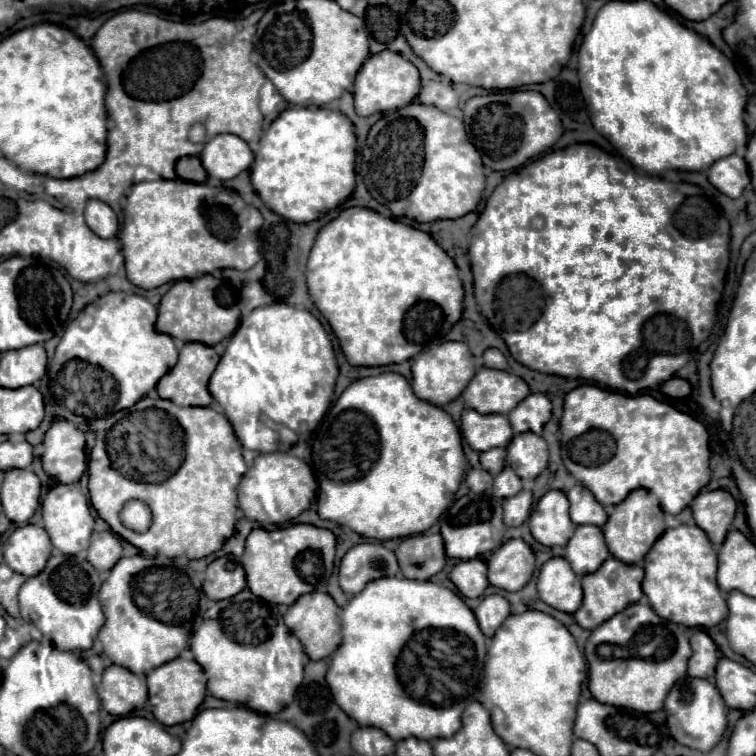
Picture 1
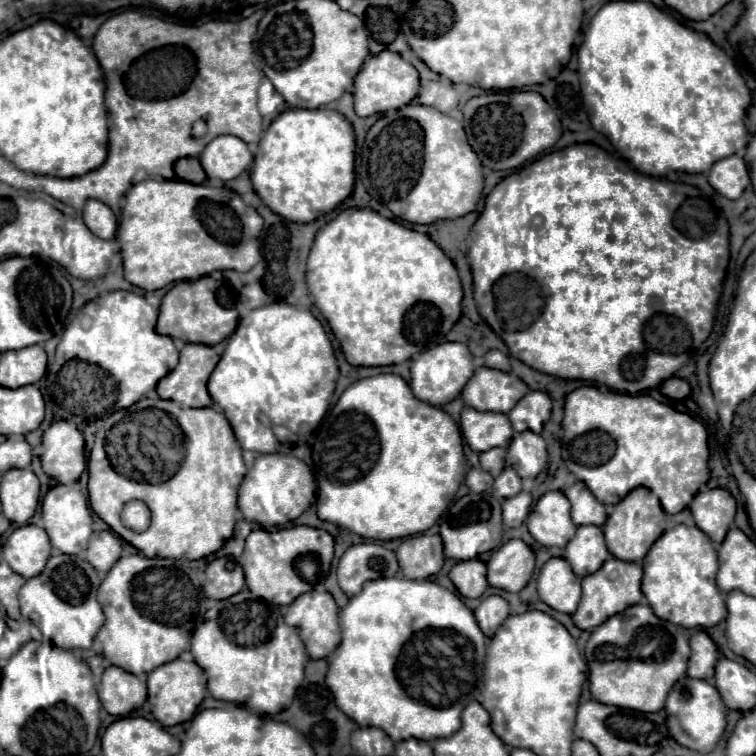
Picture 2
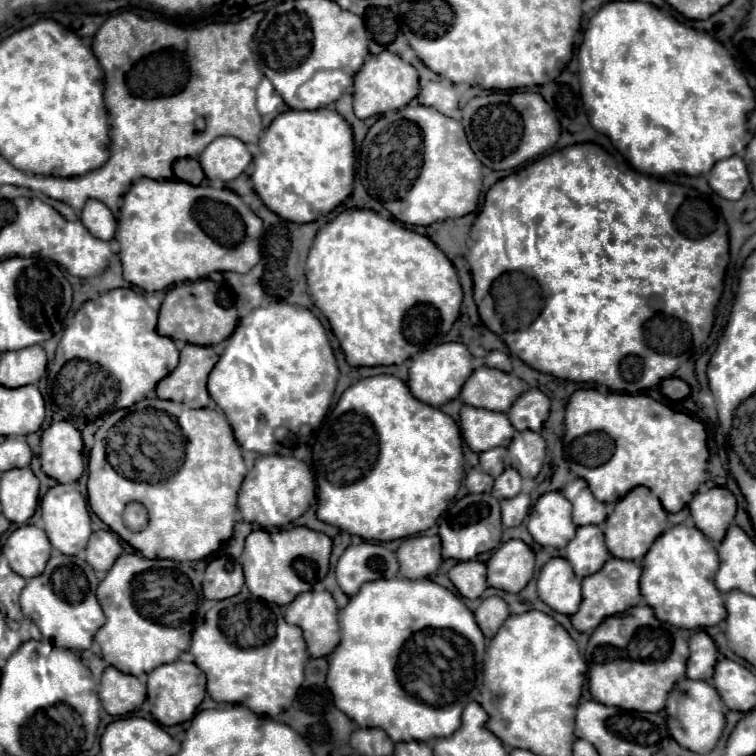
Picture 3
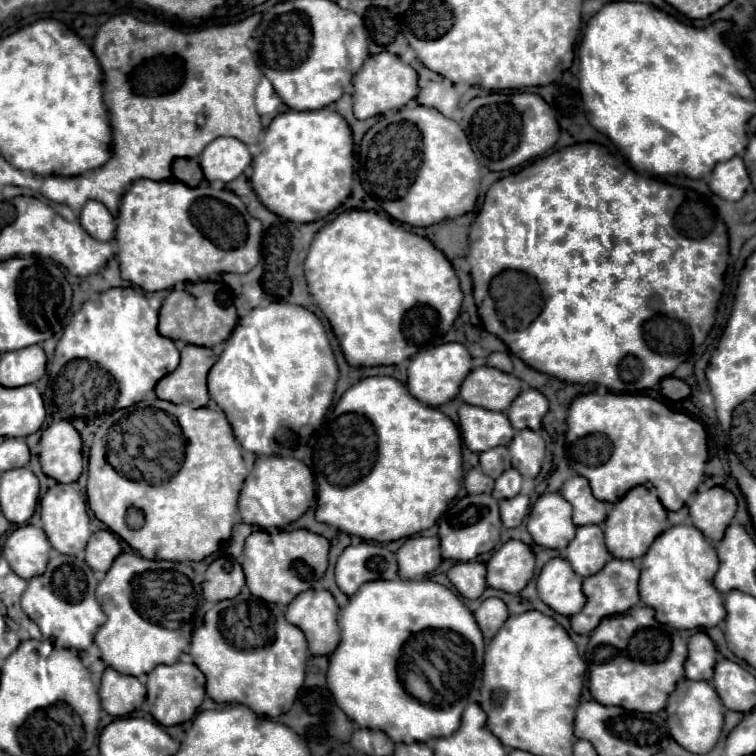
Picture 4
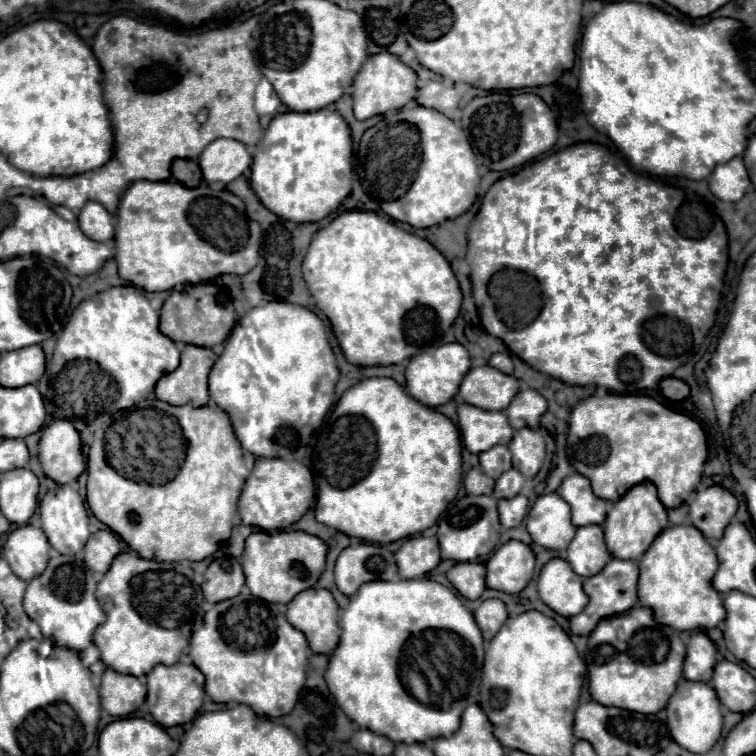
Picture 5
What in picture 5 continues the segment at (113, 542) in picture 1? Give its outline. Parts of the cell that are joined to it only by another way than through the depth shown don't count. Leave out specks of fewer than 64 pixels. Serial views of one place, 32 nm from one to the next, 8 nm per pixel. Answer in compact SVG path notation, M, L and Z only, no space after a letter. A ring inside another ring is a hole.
M98 530L90 536L86 548L84 548L84 562L94 572L106 572L112 564L112 560L120 552L120 540L110 530Z

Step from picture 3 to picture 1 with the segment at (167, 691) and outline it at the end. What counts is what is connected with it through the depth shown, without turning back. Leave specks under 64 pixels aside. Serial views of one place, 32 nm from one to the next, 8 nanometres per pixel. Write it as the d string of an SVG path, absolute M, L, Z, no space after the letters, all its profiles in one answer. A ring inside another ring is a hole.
M176 658L152 670L147 675L147 687L150 690L150 704L154 718L164 726L174 726L192 720L194 714L198 712L198 706L206 696L206 674L200 668L200 664L196 664L196 660Z

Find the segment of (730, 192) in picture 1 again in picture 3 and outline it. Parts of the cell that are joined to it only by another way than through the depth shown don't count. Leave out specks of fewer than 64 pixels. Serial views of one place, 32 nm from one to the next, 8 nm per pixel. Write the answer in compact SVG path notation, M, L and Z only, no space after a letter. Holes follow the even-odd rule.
M730 156L728 160L720 160L708 174L710 188L726 200L738 200L750 184L750 176L746 164L740 156Z

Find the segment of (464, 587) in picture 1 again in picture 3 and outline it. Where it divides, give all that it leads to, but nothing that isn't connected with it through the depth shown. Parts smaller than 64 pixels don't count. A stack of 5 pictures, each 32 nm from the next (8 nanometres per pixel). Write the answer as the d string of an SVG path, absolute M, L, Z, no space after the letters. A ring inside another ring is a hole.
M478 560L458 562L450 572L448 578L456 586L456 590L464 598L480 598L482 592L488 588L486 584L486 564Z

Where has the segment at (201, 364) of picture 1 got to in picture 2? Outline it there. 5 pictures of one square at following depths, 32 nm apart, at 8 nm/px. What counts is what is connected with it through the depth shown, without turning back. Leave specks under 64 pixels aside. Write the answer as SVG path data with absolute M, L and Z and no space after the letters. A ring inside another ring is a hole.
M186 344L180 350L178 366L158 382L158 396L188 408L210 406L212 398L206 384L218 360L220 356L212 346Z

